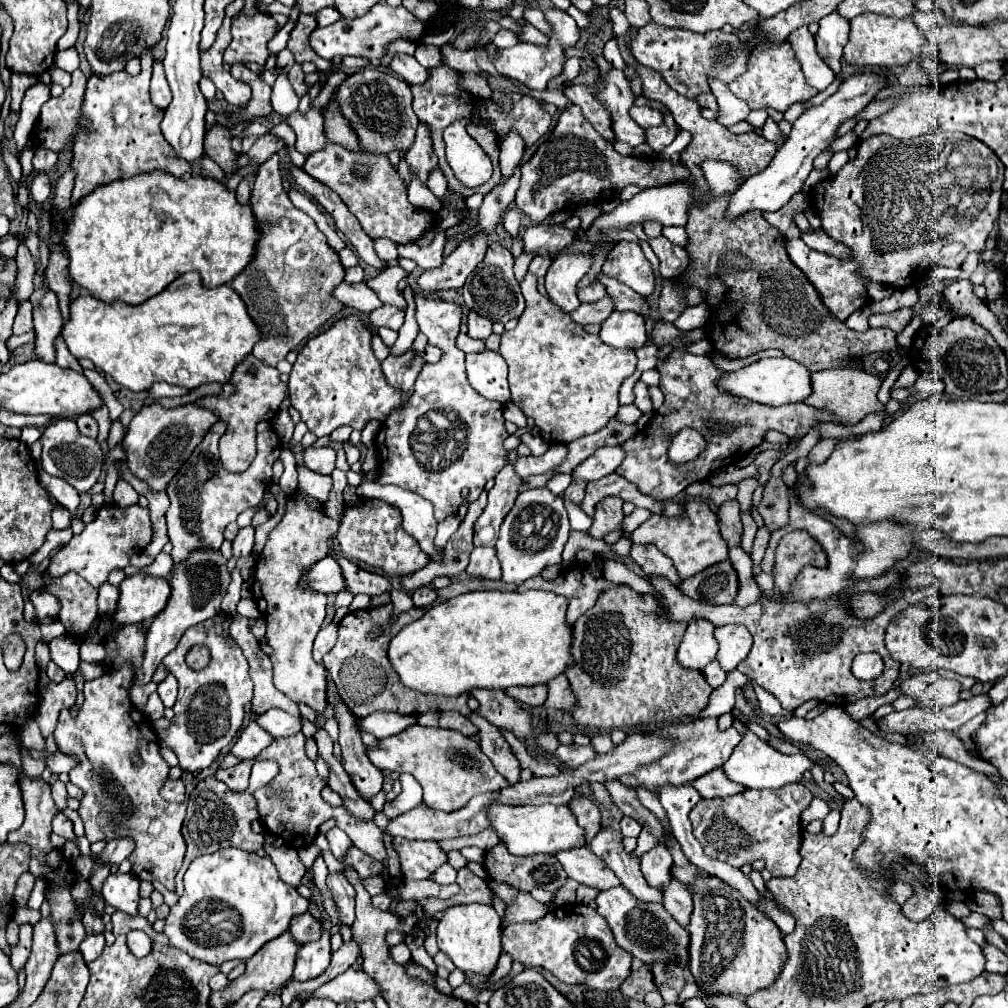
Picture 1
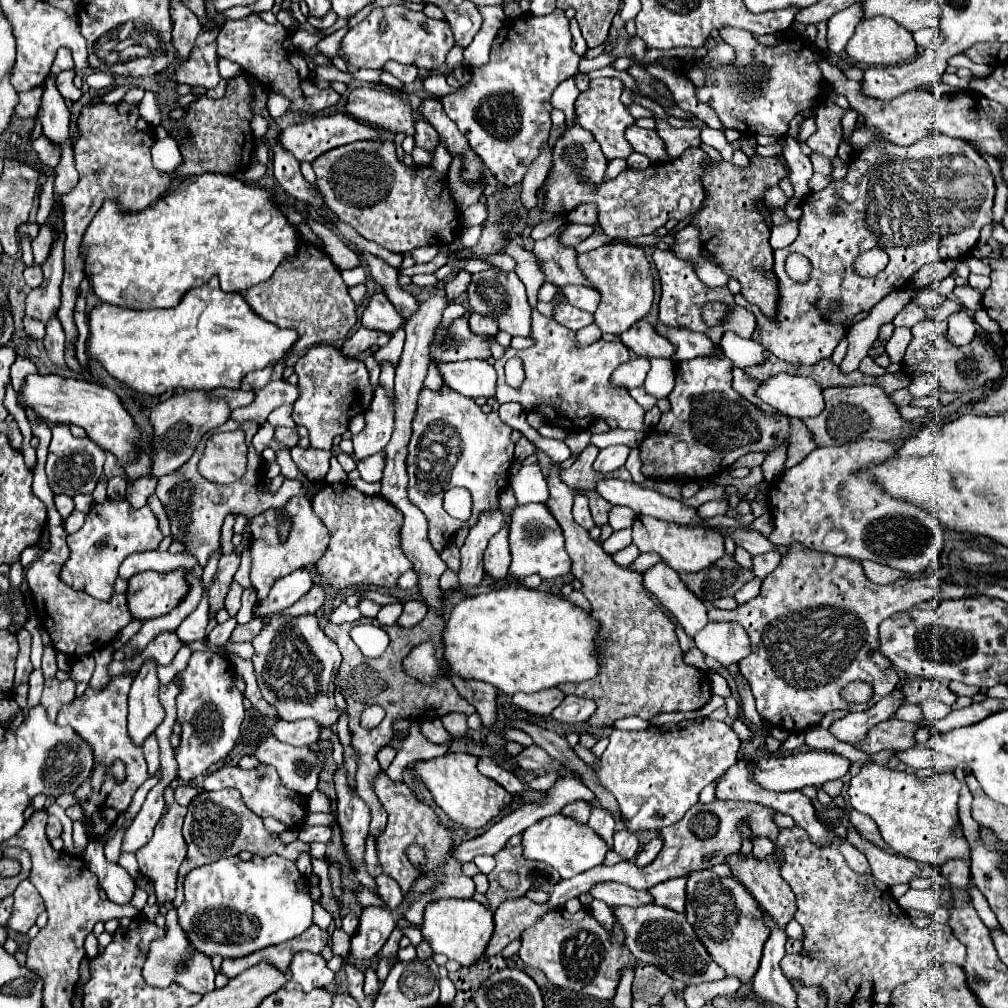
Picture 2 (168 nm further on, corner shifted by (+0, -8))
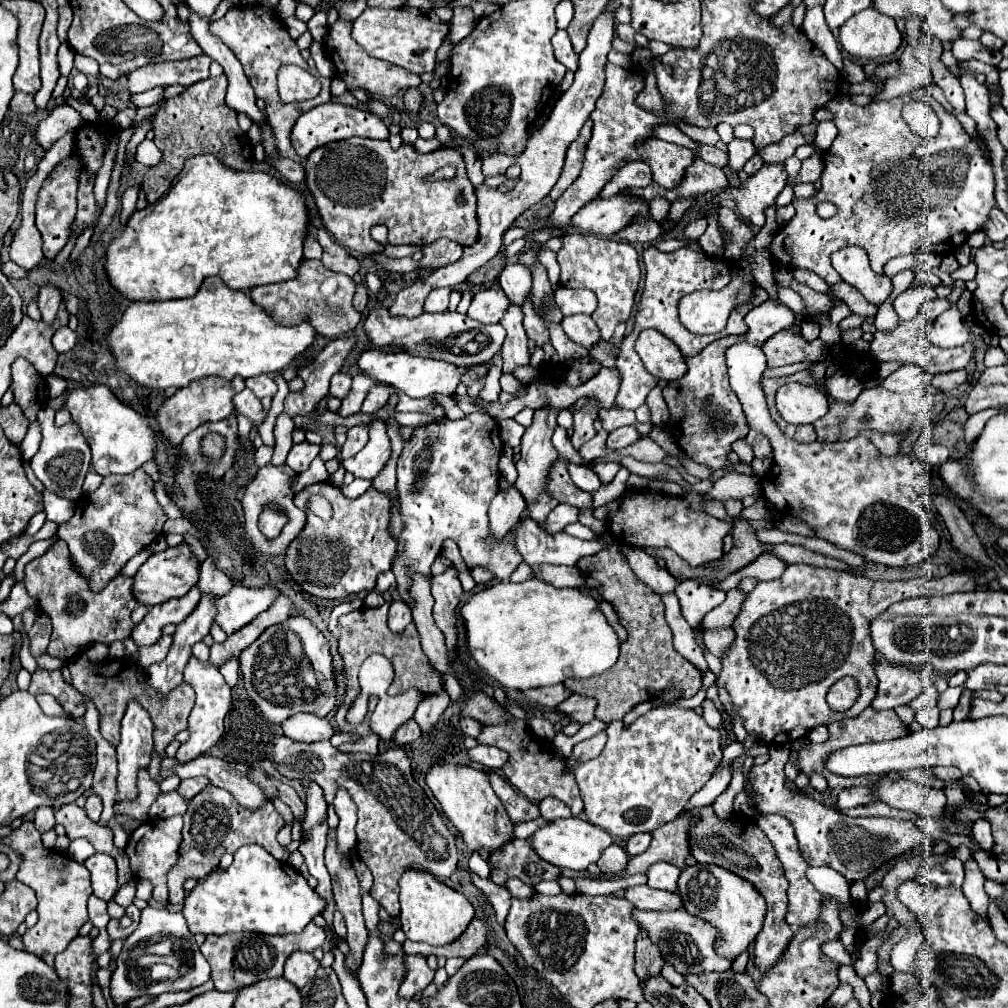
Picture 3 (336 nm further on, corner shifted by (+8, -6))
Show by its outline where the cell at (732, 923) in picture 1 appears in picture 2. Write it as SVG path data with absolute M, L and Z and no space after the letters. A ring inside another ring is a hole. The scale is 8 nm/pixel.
M710 870L690 874L686 888L686 918L714 962L720 964L728 976L738 976L742 982L748 982L756 974L764 942L768 940L768 926L762 914L754 896L736 878L722 878Z

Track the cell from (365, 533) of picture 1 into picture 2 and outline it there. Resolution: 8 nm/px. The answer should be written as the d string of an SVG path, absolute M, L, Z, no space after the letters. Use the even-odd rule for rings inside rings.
M334 482L320 488L312 500L312 510L324 522L330 532L330 544L324 556L314 564L316 572L320 574L320 584L332 586L334 590L344 590L350 586L378 586L378 588L394 588L396 580L412 568L412 562L404 556L400 548L400 526L402 526L402 512L392 506L382 496L366 496L358 492L348 482Z

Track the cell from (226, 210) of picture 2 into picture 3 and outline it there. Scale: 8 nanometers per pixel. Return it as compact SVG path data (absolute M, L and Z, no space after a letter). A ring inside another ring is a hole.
M194 156L194 158L190 158L184 164L184 170L176 176L176 180L172 184L172 190L168 190L158 202L148 204L144 210L136 210L128 218L128 224L126 224L124 232L118 238L114 238L110 242L110 246L106 248L104 270L108 274L110 286L114 290L118 290L124 298L132 300L132 302L140 302L140 300L154 300L154 302L158 302L158 300L190 298L190 296L194 296L198 292L204 276L220 276L222 282L228 288L232 288L232 290L248 290L248 288L252 288L256 284L284 282L284 280L296 276L296 268L298 268L298 264L304 258L304 254L302 254L302 242L304 242L304 238L308 234L308 228L306 226L308 226L308 212L306 212L304 198L294 188L290 188L288 184L284 184L282 180L278 180L278 178L266 174L266 172L234 172L232 168L228 168L220 160L216 160L214 156Z

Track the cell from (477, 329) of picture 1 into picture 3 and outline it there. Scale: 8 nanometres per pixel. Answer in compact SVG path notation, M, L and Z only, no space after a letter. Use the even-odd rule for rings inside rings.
M482 290L472 298L468 316L480 324L496 324L500 322L508 304L510 300L502 290Z

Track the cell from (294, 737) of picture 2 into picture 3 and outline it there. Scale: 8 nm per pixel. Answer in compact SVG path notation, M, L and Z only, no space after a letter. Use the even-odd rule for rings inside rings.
M294 714L282 722L284 736L298 742L318 742L318 740L330 740L334 734L334 728L326 718L320 718L316 714Z

